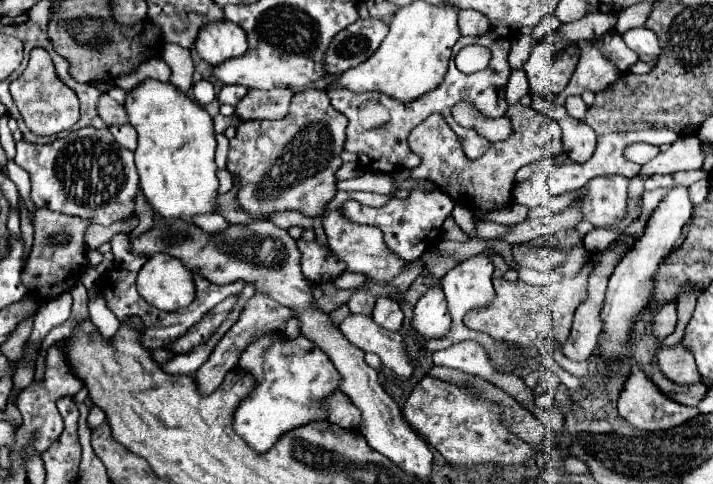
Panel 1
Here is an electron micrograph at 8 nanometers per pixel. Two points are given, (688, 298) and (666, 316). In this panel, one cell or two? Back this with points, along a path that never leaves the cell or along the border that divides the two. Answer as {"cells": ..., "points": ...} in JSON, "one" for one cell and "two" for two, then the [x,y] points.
{"cells":"two","points":[[660,342],[665,337],[671,335],[676,329],[677,303],[675,301]]}

